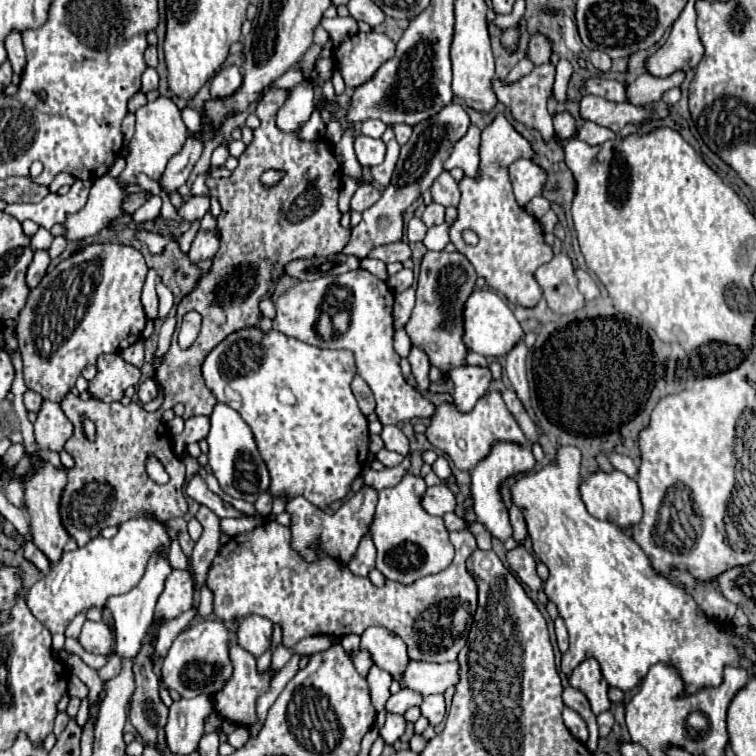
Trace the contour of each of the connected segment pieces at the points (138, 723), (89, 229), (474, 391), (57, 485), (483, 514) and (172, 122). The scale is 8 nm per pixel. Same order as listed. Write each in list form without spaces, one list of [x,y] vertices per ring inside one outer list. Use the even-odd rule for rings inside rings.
[[[144,643],[132,667],[136,677],[136,691],[130,699],[130,721],[144,743],[156,745],[156,733],[160,727],[166,725],[168,707],[160,701],[158,695],[160,679],[154,673],[152,669],[154,665],[148,659],[150,653],[152,653],[152,645]]]
[[[104,175],[94,181],[90,189],[88,203],[74,215],[66,215],[64,239],[68,241],[82,241],[86,237],[96,235],[100,229],[108,227],[114,219],[126,215],[122,203],[126,201],[126,191],[118,179]]]
[[[456,367],[450,371],[450,379],[454,381],[454,405],[462,413],[470,413],[474,409],[474,403],[488,391],[488,385],[492,381],[490,369],[484,367]]]
[[[40,459],[38,471],[32,477],[26,477],[26,511],[30,515],[30,527],[32,527],[32,541],[34,545],[50,559],[50,565],[58,563],[62,557],[62,549],[70,535],[66,535],[66,529],[62,527],[62,517],[58,515],[58,499],[62,499],[62,487],[66,487],[66,471],[52,467],[48,461]]]
[[[496,443],[492,447],[492,451],[488,453],[488,457],[484,457],[476,465],[476,469],[472,471],[472,483],[470,483],[470,497],[472,497],[472,503],[474,503],[472,509],[478,517],[478,521],[484,523],[486,529],[492,533],[492,537],[496,537],[502,543],[508,537],[512,537],[512,525],[510,525],[510,519],[508,519],[508,509],[506,509],[502,495],[500,495],[500,485],[502,485],[504,479],[508,479],[512,475],[532,471],[534,465],[536,465],[536,461],[532,457],[530,447],[516,445],[516,443]]]
[[[158,97],[152,103],[146,103],[136,111],[136,131],[130,141],[130,151],[126,155],[126,169],[120,173],[120,181],[136,185],[136,175],[144,173],[154,181],[160,181],[162,171],[166,169],[166,163],[170,161],[172,155],[182,151],[182,145],[188,137],[188,129],[182,123],[180,109],[172,103],[172,99]]]

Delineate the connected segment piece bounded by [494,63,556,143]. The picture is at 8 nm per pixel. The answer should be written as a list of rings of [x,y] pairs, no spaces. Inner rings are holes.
[[[544,63],[544,65],[540,65],[540,67],[534,67],[534,71],[532,71],[530,75],[522,77],[522,79],[520,79],[518,83],[514,83],[514,85],[504,85],[504,83],[498,81],[498,79],[494,81],[494,93],[496,93],[498,101],[504,103],[504,105],[510,109],[510,113],[512,113],[512,117],[514,117],[516,121],[520,121],[520,123],[524,123],[524,125],[528,125],[528,127],[538,129],[538,131],[542,133],[542,137],[544,137],[544,143],[548,143],[548,141],[554,137],[552,117],[550,117],[550,113],[548,113],[548,109],[546,109],[546,101],[548,101],[548,97],[552,95],[554,75],[556,75],[556,67],[554,67],[552,63]]]

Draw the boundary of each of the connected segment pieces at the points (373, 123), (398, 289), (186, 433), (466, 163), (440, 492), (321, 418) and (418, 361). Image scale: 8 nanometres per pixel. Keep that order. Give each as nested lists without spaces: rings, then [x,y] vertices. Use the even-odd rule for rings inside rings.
[[[368,119],[368,121],[362,123],[362,135],[380,139],[384,131],[386,131],[386,125],[384,125],[380,119]]]
[[[402,269],[402,271],[398,271],[396,275],[392,275],[392,277],[388,277],[388,281],[386,283],[394,283],[394,293],[402,293],[406,287],[410,287],[413,285],[415,281],[414,273],[412,269]]]
[[[190,417],[190,419],[186,419],[184,431],[174,437],[174,441],[176,441],[174,451],[176,451],[176,455],[182,457],[184,443],[194,443],[194,441],[206,439],[208,427],[210,427],[210,419],[208,419],[208,417]]]
[[[470,127],[468,133],[454,143],[454,151],[450,159],[444,163],[444,169],[450,171],[454,167],[460,167],[468,177],[478,179],[480,177],[480,129]]]
[[[436,485],[436,487],[428,487],[426,489],[422,505],[432,515],[444,515],[444,513],[456,509],[456,497],[450,491],[450,487]]]
[[[248,327],[228,335],[216,345],[202,365],[206,387],[214,393],[216,401],[226,403],[248,423],[256,447],[270,473],[270,497],[286,495],[306,497],[320,509],[326,509],[334,501],[342,501],[350,493],[352,479],[362,471],[368,457],[368,421],[358,409],[352,395],[350,381],[356,375],[354,355],[346,349],[320,349],[298,339],[286,337],[278,331],[262,333],[258,327]],[[282,389],[290,389],[294,403],[282,403],[278,399]]]
[[[412,347],[410,355],[408,355],[408,361],[412,365],[412,375],[416,379],[416,385],[420,391],[426,391],[430,381],[428,381],[428,371],[430,371],[430,363],[428,363],[428,357],[424,351],[420,351],[418,347]]]

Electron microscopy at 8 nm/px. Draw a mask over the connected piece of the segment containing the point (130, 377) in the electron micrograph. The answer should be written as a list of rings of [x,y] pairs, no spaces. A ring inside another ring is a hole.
[[[102,355],[98,359],[98,375],[90,381],[88,391],[96,395],[96,399],[112,403],[112,401],[120,401],[124,397],[124,391],[132,385],[136,385],[140,381],[140,369],[126,363],[120,355]]]

